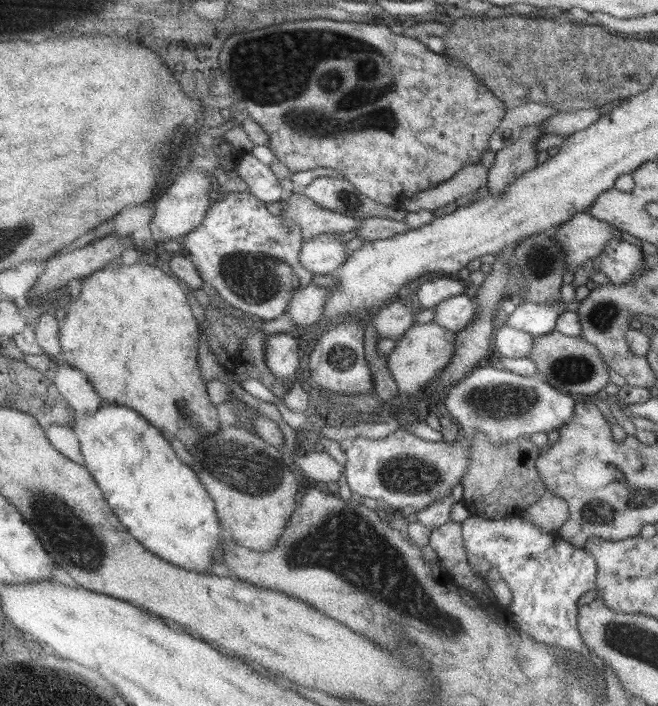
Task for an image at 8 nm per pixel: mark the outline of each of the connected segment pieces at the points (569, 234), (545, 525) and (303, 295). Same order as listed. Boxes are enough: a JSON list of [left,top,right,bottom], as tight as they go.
[[553,212,621,278],[520,492,569,532],[283,284,329,331]]

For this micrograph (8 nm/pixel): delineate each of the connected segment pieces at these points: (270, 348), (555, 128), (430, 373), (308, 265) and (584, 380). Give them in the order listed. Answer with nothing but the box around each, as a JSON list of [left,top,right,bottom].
[[263,333,299,386],[541,108,602,136],[386,321,457,398],[298,233,349,275],[527,330,609,396]]

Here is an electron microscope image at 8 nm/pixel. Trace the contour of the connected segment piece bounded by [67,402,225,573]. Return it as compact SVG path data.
M107 402L92 413L73 418L73 423L69 422L67 426L73 430L85 462L84 467L100 488L107 506L141 546L154 555L157 554L161 560L197 573L205 572L207 564L210 568L213 558L219 561L221 544L224 543L219 539L225 535L219 526L213 501L199 484L195 472L179 461L169 442L159 434L159 430L155 430L135 410Z

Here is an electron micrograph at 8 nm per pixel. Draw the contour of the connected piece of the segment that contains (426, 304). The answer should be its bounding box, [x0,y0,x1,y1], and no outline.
[415,278,467,309]

